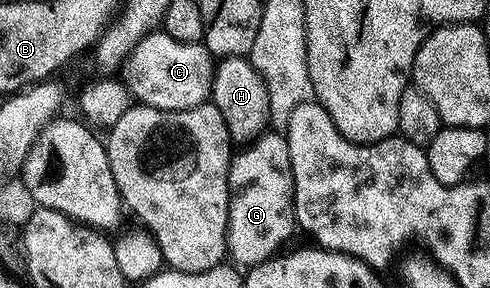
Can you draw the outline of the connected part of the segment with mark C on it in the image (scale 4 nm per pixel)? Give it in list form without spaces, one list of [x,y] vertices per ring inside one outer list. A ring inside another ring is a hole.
[[[162,31],[147,33],[122,66],[122,81],[139,104],[162,111],[182,111],[205,104],[212,96],[214,58],[203,44],[178,43]]]

